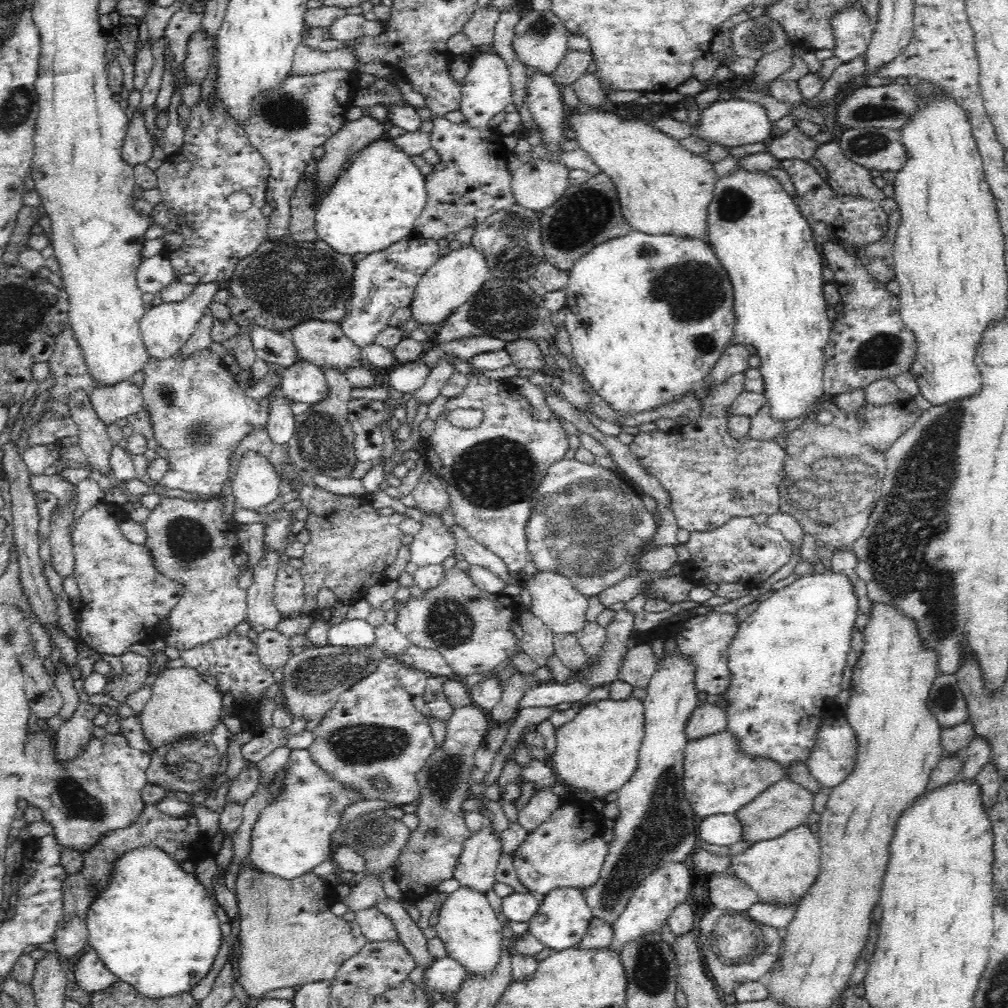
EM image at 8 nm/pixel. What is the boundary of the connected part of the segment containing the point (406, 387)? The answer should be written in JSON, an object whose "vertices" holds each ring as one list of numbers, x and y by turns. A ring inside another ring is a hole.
{"vertices":[[421,360,398,363,397,366,394,366,389,371,382,372,382,384,390,386,402,393,413,393,426,382,430,370,430,366,424,365,424,362]]}

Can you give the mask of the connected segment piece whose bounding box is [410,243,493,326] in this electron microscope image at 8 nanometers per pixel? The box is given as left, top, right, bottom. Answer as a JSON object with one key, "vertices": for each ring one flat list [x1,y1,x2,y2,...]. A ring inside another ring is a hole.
{"vertices":[[464,243,456,250,447,249,432,266,429,266,420,279,412,300,410,300,412,317,417,325,435,326,446,320,461,304,479,292,484,282,492,277,488,269,487,258,478,247]]}

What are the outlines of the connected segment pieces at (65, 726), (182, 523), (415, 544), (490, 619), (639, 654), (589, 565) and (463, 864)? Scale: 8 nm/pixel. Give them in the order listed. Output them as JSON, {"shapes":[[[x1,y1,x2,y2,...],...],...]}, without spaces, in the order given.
{"shapes":[[[83,697,72,716,62,722,56,734,60,760,72,759,81,750,82,744,92,736,93,718,100,711,100,705,90,704]],[[162,496,161,500,144,523,147,531,145,546,151,548,152,555,155,556,155,566,159,571,168,578,186,583,186,592,183,593,179,604,168,614,172,630,168,636,168,645,180,652,234,631,247,618,247,590,238,585,241,568,236,566,233,560,233,553,239,548,238,524,224,518,224,504,220,502,221,499,201,501]],[[424,514,420,520,420,530,408,542,411,561,419,568,442,565,444,560,457,548,457,541,446,528,441,516]],[[453,567,444,572,444,577,435,587,423,592,420,598,410,597,406,604,398,608,398,620,395,626,412,645,440,652,448,661,455,677,462,679,468,674,491,671,493,667,498,666,500,662,506,662,512,655,517,645,517,638,511,627,513,621,518,618,518,611,520,609,510,595,504,596,502,592,498,600,498,593,480,589,469,574]],[[648,643,632,645,625,654,618,679,632,688,646,689,656,670,656,654]],[[564,457,547,468,542,483,532,494,532,503,527,536,531,560,536,564,536,569,555,570,568,577,575,589,585,597,596,597,636,571,657,530,655,520,646,511,642,499,617,472,574,458]],[[484,827,480,831,471,832,462,847,458,864,456,865,453,877,460,882,460,886,472,887,485,895,492,889,496,879,494,878,498,860,502,856,502,842,500,835,492,831,492,827]]]}

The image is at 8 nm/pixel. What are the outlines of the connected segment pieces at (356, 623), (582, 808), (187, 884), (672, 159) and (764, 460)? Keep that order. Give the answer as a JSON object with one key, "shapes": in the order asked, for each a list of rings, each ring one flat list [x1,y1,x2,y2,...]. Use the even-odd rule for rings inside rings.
{"shapes":[[[345,619,330,626,328,643,332,646,365,647,376,644,375,628,365,620]],[[574,796,562,800,550,818,528,833,512,855,521,884,539,897,554,889,585,890,596,885,608,854,602,820,601,813,594,811,592,801,578,800]],[[135,847,115,860,109,882,89,903,88,945,92,946,109,972,121,982,135,986,140,995,172,998,185,991,191,992,192,987,212,968,223,938,220,924,206,887,195,874,184,871,180,863,160,847]],[[578,104,574,110,568,108,568,128,574,132,578,148,590,156,590,160,616,187,623,217,628,220,632,230,651,235,690,235,707,242,708,205,712,202,713,186,717,179,714,165,708,159,689,152,678,140,654,128,650,121,642,118,628,120,595,104]],[[745,372,733,374,717,384,702,401,700,416,691,423,678,425,671,430,638,432,629,444,636,460,646,468,646,472,656,477,670,494,671,510,680,529,689,533,708,533,724,527,729,521,739,517,753,517,759,514,772,515,781,512,779,487,787,476,788,449,776,437,769,439,752,438,748,435,736,439,728,433,726,424,731,417,732,402,744,392]]]}

